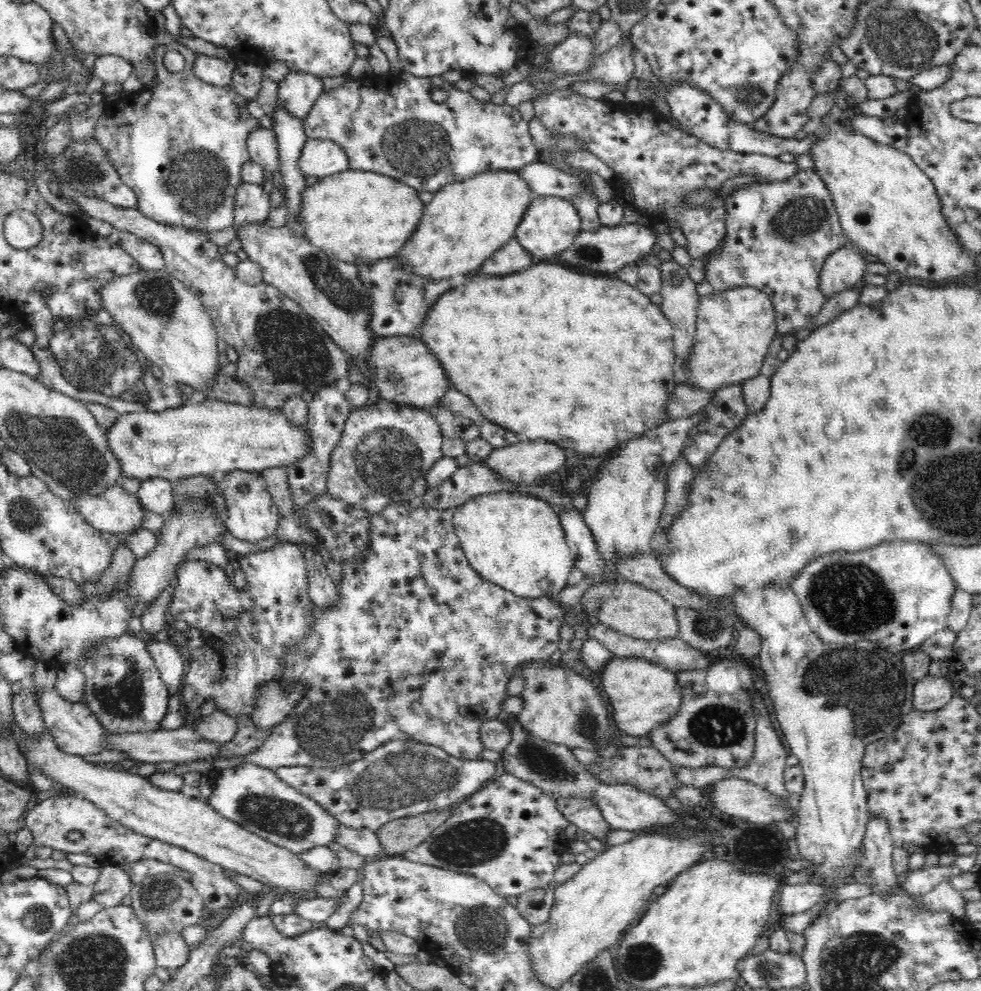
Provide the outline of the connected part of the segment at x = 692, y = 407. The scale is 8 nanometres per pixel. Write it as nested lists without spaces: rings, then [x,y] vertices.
[[[684,383],[678,384],[670,394],[668,404],[664,406],[667,420],[678,420],[680,417],[700,413],[708,402],[712,402],[712,394],[712,391],[694,389],[684,386]]]

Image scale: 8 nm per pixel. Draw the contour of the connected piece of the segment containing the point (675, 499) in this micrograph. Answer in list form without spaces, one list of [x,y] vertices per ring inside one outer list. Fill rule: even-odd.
[[[685,457],[676,462],[676,466],[671,467],[668,475],[668,496],[666,496],[666,506],[664,507],[659,526],[666,530],[672,520],[676,519],[676,514],[682,506],[686,506],[687,495],[690,489],[690,482],[694,479],[695,468],[689,466]]]

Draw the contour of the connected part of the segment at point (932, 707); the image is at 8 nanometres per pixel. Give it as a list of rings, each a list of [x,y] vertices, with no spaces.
[[[926,675],[916,681],[913,705],[922,712],[936,711],[946,706],[955,694],[947,677]]]

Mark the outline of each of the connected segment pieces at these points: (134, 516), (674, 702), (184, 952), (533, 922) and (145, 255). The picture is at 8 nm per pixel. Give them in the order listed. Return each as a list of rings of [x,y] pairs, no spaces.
[[[114,486],[104,496],[82,494],[74,503],[79,513],[96,529],[107,535],[126,536],[144,528],[146,508],[140,498]]]
[[[615,657],[612,659],[602,670],[602,688],[614,708],[614,722],[618,724],[622,733],[630,734],[630,736],[649,738],[650,733],[662,725],[663,721],[671,720],[683,702],[683,695],[679,690],[679,682],[675,672],[643,658]]]
[[[175,931],[172,935],[162,935],[161,939],[154,939],[153,950],[157,967],[168,969],[170,973],[185,966],[191,952],[182,934]]]
[[[548,886],[546,888],[535,888],[522,894],[516,908],[533,929],[550,919],[554,904],[555,890]]]
[[[116,229],[113,230],[109,239],[132,257],[140,265],[140,269],[151,271],[165,268],[165,258],[158,245],[152,244],[134,233]]]

